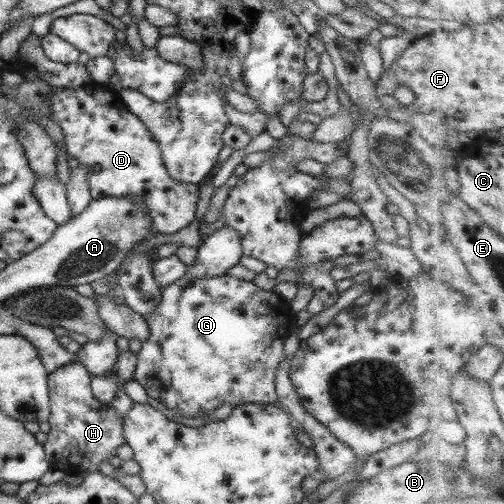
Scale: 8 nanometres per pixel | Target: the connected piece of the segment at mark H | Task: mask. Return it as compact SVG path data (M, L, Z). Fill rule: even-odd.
M75 360L56 368L48 374L47 388L50 408L48 424L50 429L42 447L49 468L52 470L61 470L64 473L78 473L80 475L97 471L98 464L103 461L108 462L107 457L115 455L115 449L124 443L122 419L118 417L110 404L99 402L92 395L90 389L91 377L87 369Z

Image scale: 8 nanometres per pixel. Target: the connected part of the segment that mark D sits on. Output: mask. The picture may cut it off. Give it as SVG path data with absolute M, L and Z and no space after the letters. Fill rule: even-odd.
M95 82L73 89L51 88L51 93L47 95L47 106L48 118L62 130L67 156L75 159L81 168L87 170L90 195L93 199L106 196L138 196L146 205L146 215L153 220L152 230L155 234L173 234L194 221L198 185L177 182L167 176L167 171L161 163L158 142L136 116L125 110L117 93Z

